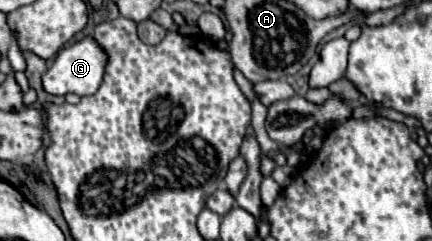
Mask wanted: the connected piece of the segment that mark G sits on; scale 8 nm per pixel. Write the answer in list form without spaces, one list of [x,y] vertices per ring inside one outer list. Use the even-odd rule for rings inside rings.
[[[84,36],[80,42],[68,46],[68,48],[62,48],[58,52],[54,64],[48,68],[48,72],[42,78],[44,90],[54,96],[64,96],[68,92],[78,94],[78,96],[90,96],[102,84],[106,62],[108,62],[106,50],[102,50],[102,46],[98,46],[98,42],[94,42],[92,36]]]

